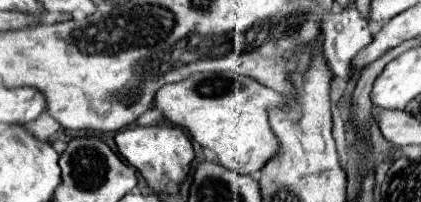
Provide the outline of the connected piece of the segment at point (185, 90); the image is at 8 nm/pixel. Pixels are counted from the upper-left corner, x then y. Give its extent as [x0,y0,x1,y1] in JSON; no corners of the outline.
[154,72,284,174]

